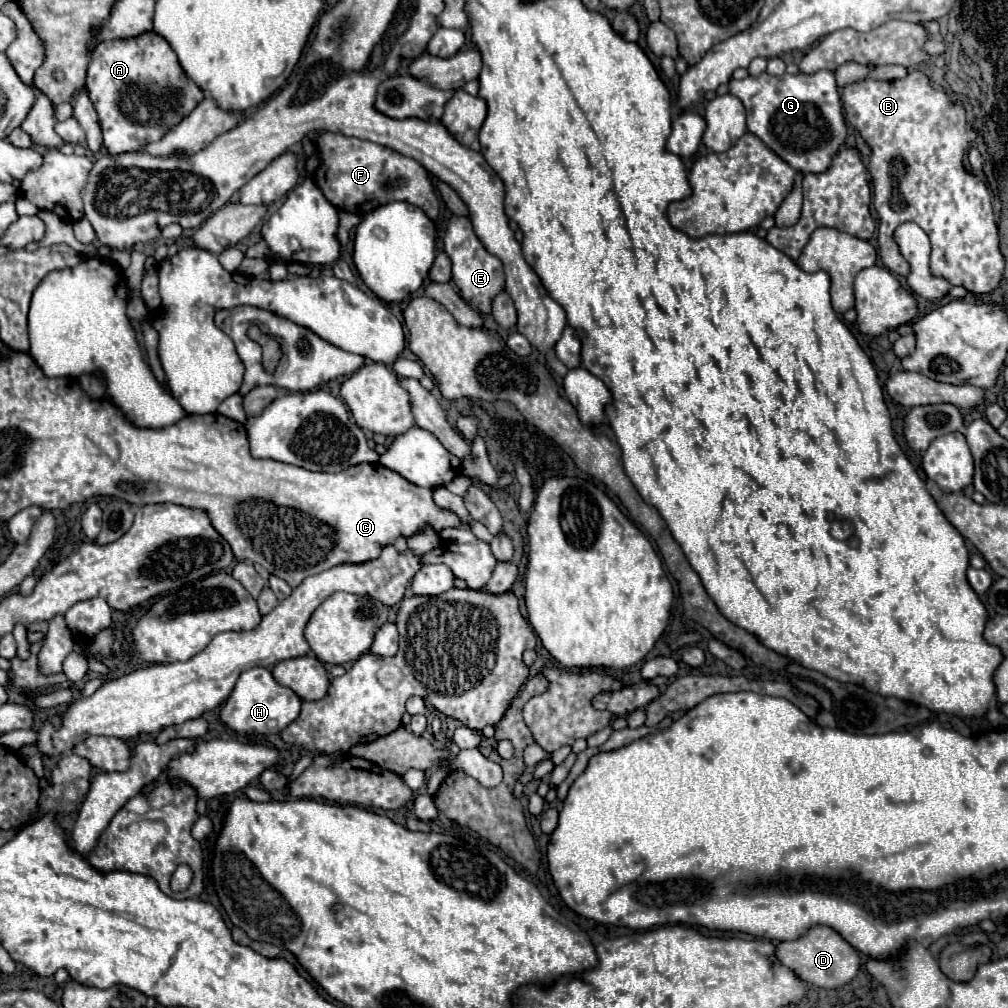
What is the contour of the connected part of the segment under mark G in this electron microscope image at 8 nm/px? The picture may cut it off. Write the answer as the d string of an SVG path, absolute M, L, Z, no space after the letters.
M831 70L781 76L763 72L743 80L729 80L729 94L743 102L747 110L747 130L761 138L773 154L783 158L793 170L801 174L823 174L829 170L833 158L847 142L843 104L835 82L835 72Z

